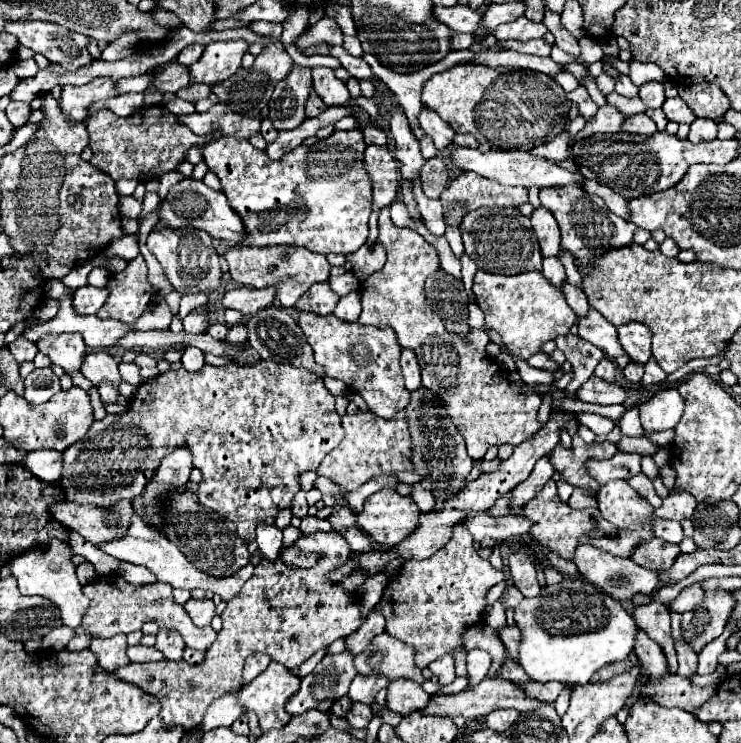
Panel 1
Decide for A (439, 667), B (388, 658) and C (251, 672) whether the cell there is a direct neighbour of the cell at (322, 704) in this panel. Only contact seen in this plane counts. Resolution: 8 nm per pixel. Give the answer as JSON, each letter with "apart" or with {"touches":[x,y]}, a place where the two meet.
{"A":"apart","B":{"touches":[354,665]},"C":"apart"}

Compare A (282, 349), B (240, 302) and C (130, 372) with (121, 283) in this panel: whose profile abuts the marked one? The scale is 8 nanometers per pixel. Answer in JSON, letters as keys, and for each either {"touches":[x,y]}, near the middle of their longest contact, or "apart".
{"A":"apart","B":"apart","C":"apart"}

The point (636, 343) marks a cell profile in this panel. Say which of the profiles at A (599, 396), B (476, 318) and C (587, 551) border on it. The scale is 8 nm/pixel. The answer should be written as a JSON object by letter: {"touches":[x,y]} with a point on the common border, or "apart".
{"A":"apart","B":"apart","C":"apart"}

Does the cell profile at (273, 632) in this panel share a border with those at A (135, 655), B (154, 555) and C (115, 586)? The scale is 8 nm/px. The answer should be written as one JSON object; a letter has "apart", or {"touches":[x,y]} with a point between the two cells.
{"A":{"touches":[147,661]},"B":{"touches":[249,577]},"C":{"touches":[212,642]}}

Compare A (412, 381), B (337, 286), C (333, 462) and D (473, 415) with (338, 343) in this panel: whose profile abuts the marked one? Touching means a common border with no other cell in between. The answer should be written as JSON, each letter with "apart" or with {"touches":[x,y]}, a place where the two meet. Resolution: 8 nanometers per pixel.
{"A":{"touches":[401,372]},"B":"apart","C":{"touches":[384,416]},"D":{"touches":[383,328]}}

